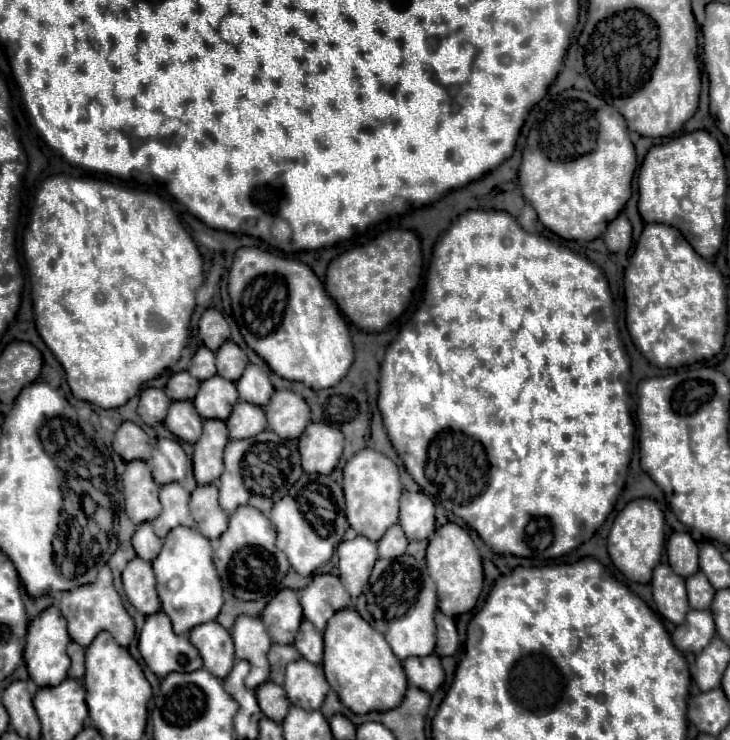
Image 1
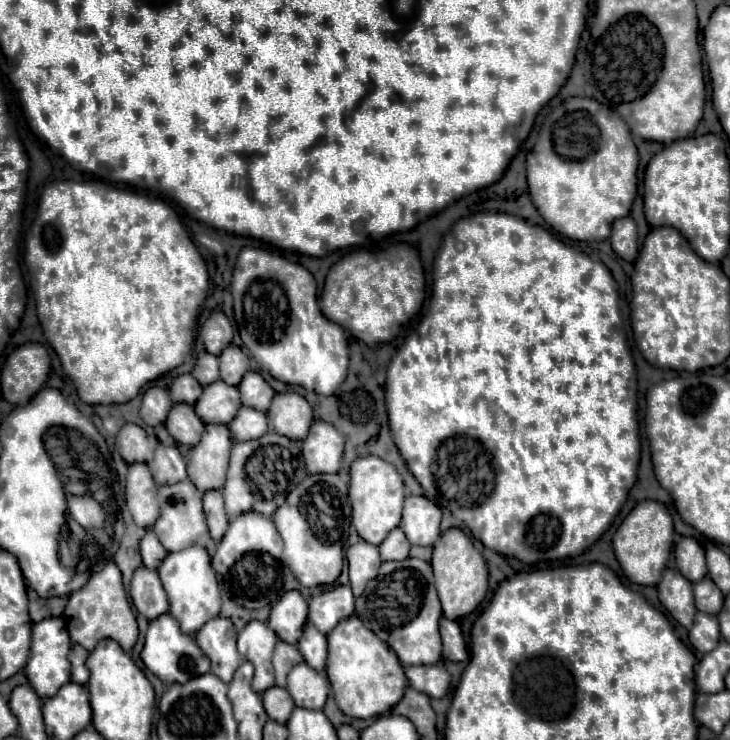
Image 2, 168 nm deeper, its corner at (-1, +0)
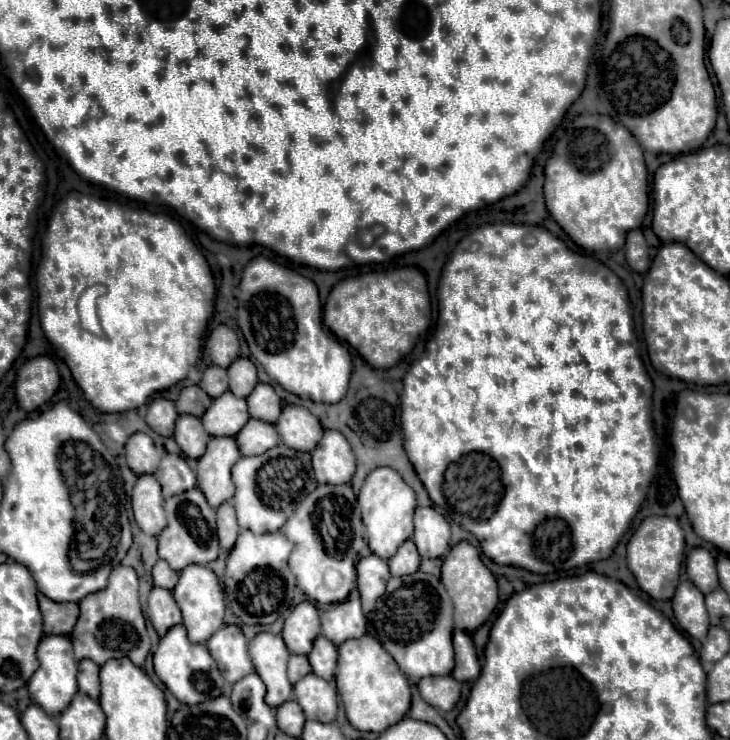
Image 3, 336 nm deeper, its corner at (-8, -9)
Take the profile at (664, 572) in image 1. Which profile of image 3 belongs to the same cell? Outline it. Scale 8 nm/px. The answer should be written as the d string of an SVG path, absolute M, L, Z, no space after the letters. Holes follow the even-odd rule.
M682 581L672 597L672 609L678 625L698 641L704 641L708 635L708 613L704 607L704 595L692 581Z

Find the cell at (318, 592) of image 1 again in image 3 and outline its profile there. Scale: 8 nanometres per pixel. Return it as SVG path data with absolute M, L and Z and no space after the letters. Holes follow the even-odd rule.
M348 599L320 611L320 621L324 637L334 645L342 645L348 639L358 639L366 633L366 617L358 599Z

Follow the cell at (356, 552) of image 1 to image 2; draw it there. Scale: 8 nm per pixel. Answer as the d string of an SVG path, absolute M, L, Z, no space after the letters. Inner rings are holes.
M359 540L357 544L347 548L347 564L349 564L349 584L353 590L353 596L361 596L365 590L365 584L377 576L379 570L379 550L377 546Z

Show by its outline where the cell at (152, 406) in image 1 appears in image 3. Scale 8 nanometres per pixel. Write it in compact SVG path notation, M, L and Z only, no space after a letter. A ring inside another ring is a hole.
M154 399L148 405L146 423L164 437L170 437L174 433L174 423L178 419L178 411L170 399Z

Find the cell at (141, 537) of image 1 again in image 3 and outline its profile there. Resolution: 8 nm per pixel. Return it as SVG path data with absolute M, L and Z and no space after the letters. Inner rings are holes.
M162 559L154 565L152 575L154 575L154 585L164 587L164 589L170 589L170 591L172 591L172 589L176 587L176 583L178 583L178 573L172 571L172 569L168 567L168 563L164 563Z

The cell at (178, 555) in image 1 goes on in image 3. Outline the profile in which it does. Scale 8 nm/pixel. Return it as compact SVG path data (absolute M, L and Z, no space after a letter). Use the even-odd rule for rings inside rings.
M186 567L180 571L180 581L172 593L182 609L188 637L194 643L206 643L224 625L224 593L220 589L218 577L210 567Z

